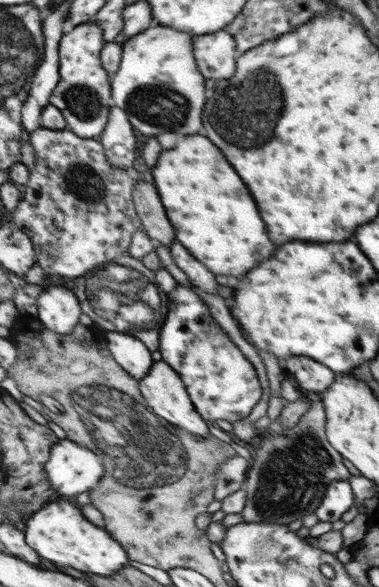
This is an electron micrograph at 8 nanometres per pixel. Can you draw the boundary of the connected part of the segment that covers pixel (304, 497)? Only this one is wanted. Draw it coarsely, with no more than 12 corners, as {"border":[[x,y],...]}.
{"border":[[323,401],[260,436],[245,523],[293,523],[350,474]]}

